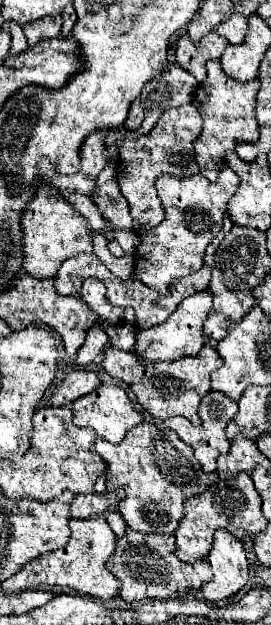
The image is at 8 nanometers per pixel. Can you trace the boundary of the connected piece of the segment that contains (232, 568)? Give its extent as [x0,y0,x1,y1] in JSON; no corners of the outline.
[201,530,249,604]

